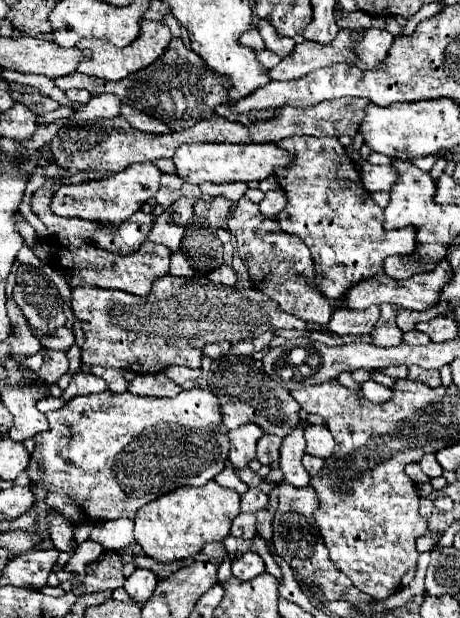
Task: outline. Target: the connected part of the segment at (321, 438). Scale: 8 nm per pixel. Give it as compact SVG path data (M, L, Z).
M308 424L304 428L304 438L306 438L306 454L328 458L334 450L334 438L326 426Z

